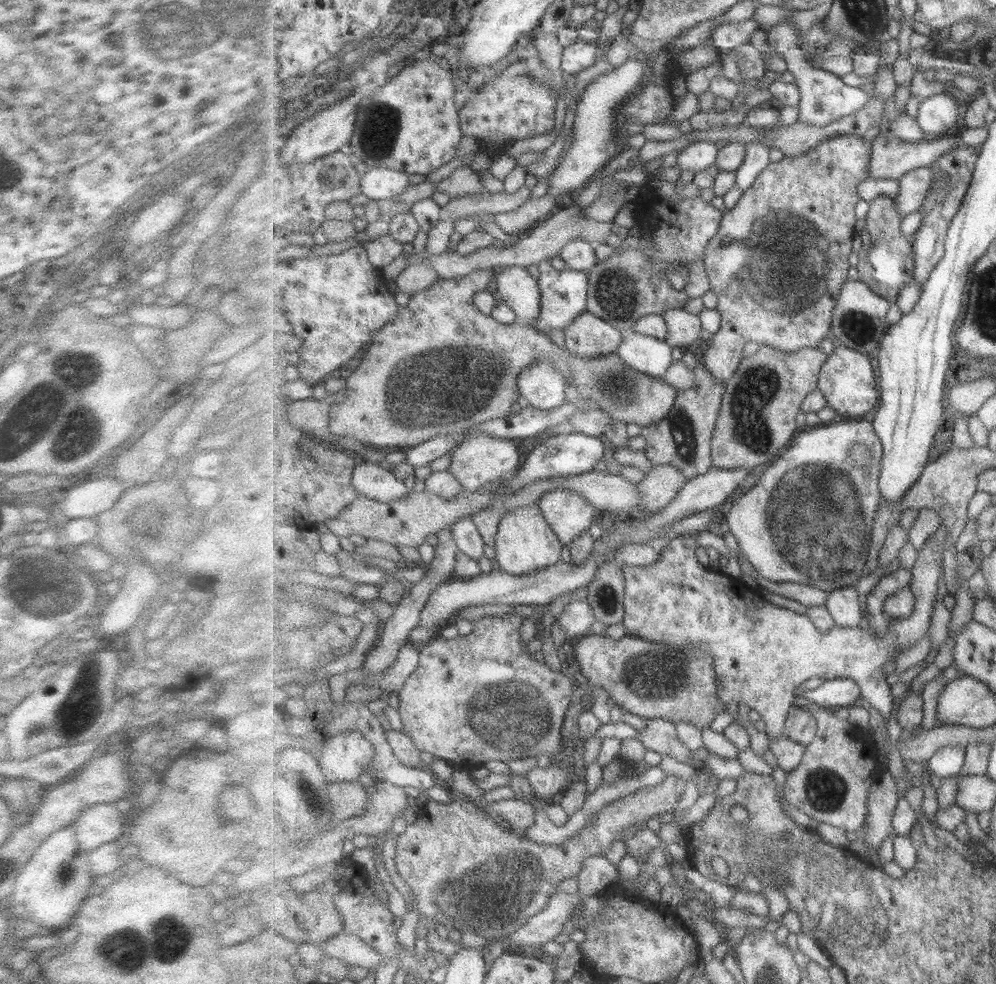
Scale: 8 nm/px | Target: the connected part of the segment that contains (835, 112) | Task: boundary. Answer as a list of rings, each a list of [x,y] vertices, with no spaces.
[[[777,21],[767,31],[767,42],[775,52],[781,54],[786,61],[789,71],[796,78],[796,85],[800,88],[799,117],[797,121],[811,123],[812,125],[825,126],[834,120],[859,112],[865,108],[867,102],[872,98],[868,92],[854,86],[847,86],[840,76],[811,66],[811,57],[805,54],[799,47],[797,29],[788,23]]]

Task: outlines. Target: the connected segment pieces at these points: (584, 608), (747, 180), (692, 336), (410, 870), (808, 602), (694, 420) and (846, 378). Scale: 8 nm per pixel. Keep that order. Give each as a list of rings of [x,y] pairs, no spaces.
[[[576,595],[558,617],[558,624],[569,639],[573,636],[586,637],[590,634],[590,628],[595,619],[593,607],[584,595]]]
[[[751,142],[746,146],[745,160],[736,172],[736,185],[743,191],[752,188],[757,177],[768,168],[771,150],[762,142]]]
[[[675,308],[663,314],[667,324],[667,339],[671,347],[687,347],[693,343],[701,343],[701,320],[699,316],[686,312],[684,309]]]
[[[667,775],[666,779],[657,786],[651,786],[642,788],[641,790],[635,792],[635,794],[630,794],[622,797],[616,802],[611,802],[607,804],[601,812],[597,812],[591,822],[587,823],[587,826],[579,832],[579,836],[575,838],[565,840],[562,844],[558,846],[549,846],[545,844],[538,844],[533,841],[527,840],[515,833],[509,833],[505,831],[505,828],[500,826],[500,823],[495,822],[495,820],[485,814],[479,806],[475,805],[472,801],[465,802],[461,797],[455,797],[453,802],[450,804],[441,804],[439,802],[434,802],[429,800],[427,804],[421,808],[419,813],[419,819],[412,826],[408,826],[406,831],[398,837],[398,842],[396,846],[396,869],[397,874],[410,886],[413,893],[416,894],[416,898],[419,899],[419,909],[428,920],[434,919],[448,928],[456,929],[460,932],[463,931],[473,931],[477,935],[480,935],[485,939],[485,942],[494,942],[495,940],[507,941],[510,934],[517,932],[532,916],[539,914],[545,907],[549,904],[551,898],[557,893],[557,889],[561,887],[563,882],[579,876],[581,869],[585,865],[587,858],[593,856],[603,856],[605,851],[608,851],[609,847],[613,846],[613,842],[621,841],[621,834],[629,828],[634,826],[645,825],[649,818],[656,817],[658,814],[671,813],[675,811],[675,807],[679,805],[681,801],[681,796],[683,796],[684,790],[686,789],[687,783],[691,780],[689,779],[683,781],[681,778],[673,775]]]
[[[740,550],[739,564],[742,573],[749,574],[757,582],[757,588],[761,587],[770,593],[796,600],[806,608],[826,605],[830,591],[793,582],[769,582],[752,567],[752,564],[744,558]]]
[[[700,364],[694,368],[695,370],[695,386],[687,392],[680,392],[676,399],[676,405],[673,406],[668,417],[663,421],[659,421],[656,425],[642,427],[641,435],[646,440],[644,451],[647,457],[651,459],[651,463],[655,467],[660,465],[670,465],[679,469],[687,479],[693,479],[708,474],[713,468],[712,458],[712,440],[716,432],[717,419],[720,417],[721,406],[724,403],[725,385],[719,384],[713,374],[709,374],[709,370],[704,364]]]
[[[841,346],[828,356],[818,380],[818,390],[826,397],[828,406],[833,408],[841,418],[863,417],[880,403],[878,389],[877,365],[875,359],[860,351]]]

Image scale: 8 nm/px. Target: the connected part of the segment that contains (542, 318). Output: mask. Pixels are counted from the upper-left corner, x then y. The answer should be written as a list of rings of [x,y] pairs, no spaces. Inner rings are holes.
[[[551,259],[538,262],[537,271],[539,273],[537,284],[539,284],[542,294],[542,307],[540,310],[539,319],[533,322],[532,326],[535,330],[549,335],[552,330],[565,332],[565,328],[569,328],[569,324],[573,320],[577,320],[588,307],[588,288],[590,278],[587,272],[571,270],[564,268],[558,271],[553,268]]]

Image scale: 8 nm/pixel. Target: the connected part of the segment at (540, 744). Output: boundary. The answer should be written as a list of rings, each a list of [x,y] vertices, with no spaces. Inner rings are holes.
[[[515,613],[502,616],[484,616],[474,622],[474,629],[471,634],[467,636],[458,635],[454,639],[443,639],[443,637],[438,636],[429,644],[420,648],[418,667],[398,693],[399,707],[397,708],[404,724],[402,731],[412,738],[419,750],[429,752],[429,754],[446,761],[451,766],[459,766],[461,763],[464,764],[464,762],[479,765],[480,763],[489,762],[489,760],[499,760],[508,764],[512,760],[538,757],[540,754],[548,755],[552,760],[554,754],[568,751],[567,748],[563,748],[563,742],[566,738],[561,736],[561,730],[563,730],[565,712],[572,704],[572,679],[568,675],[562,674],[562,671],[560,673],[553,672],[547,664],[534,660],[531,658],[531,654],[525,651],[525,647],[521,644],[521,637],[519,637],[519,625],[524,619],[524,617]]]

